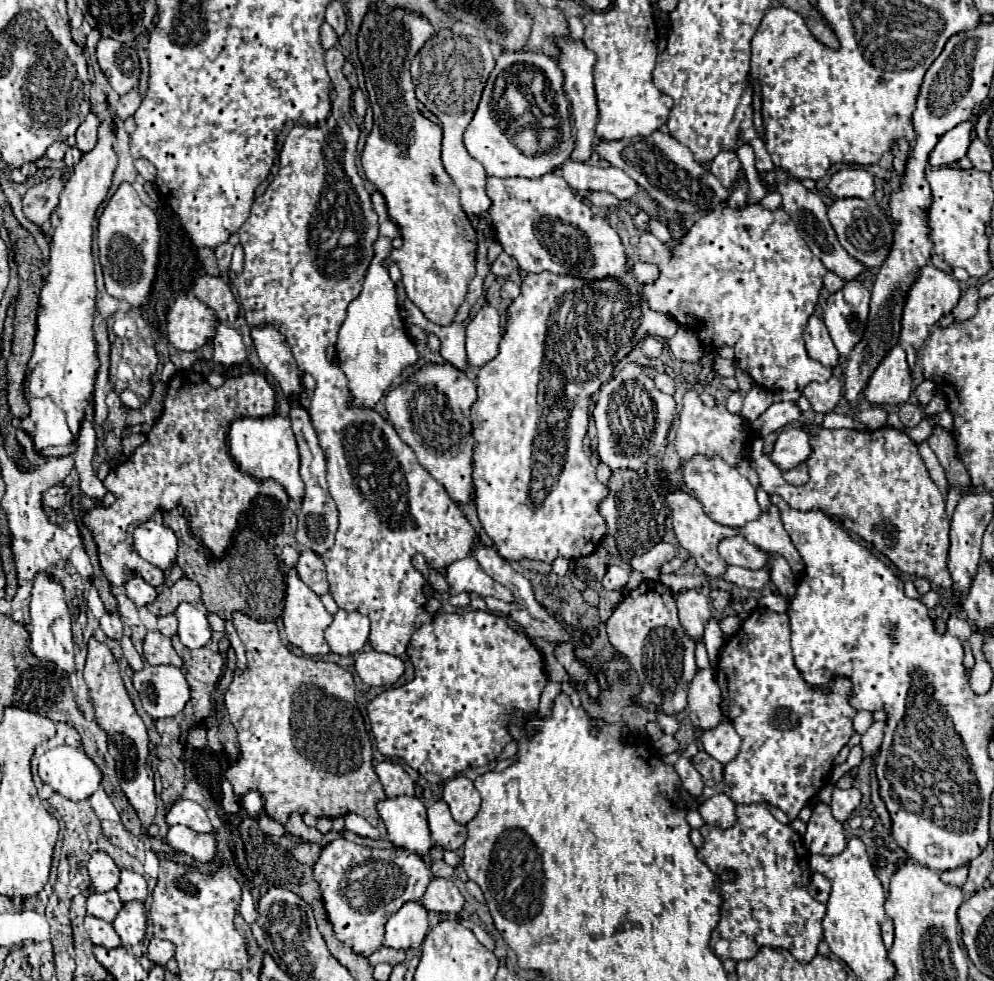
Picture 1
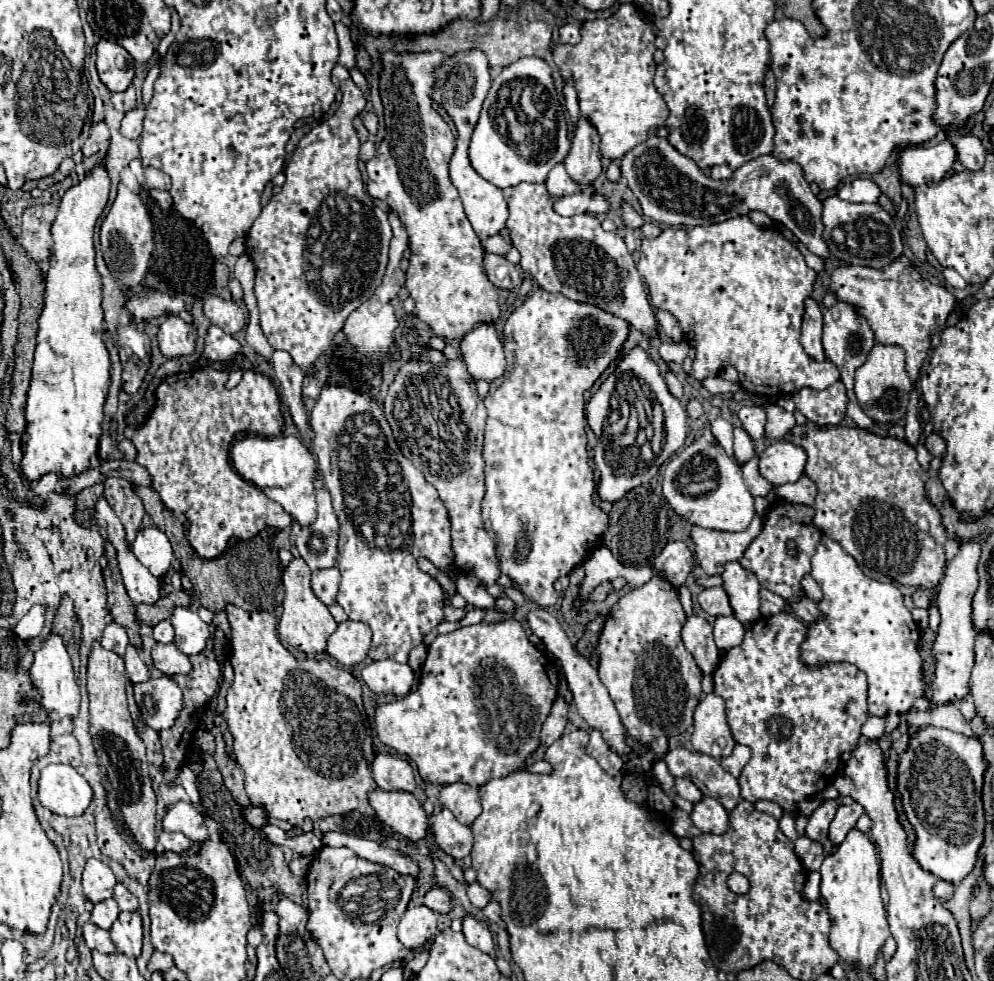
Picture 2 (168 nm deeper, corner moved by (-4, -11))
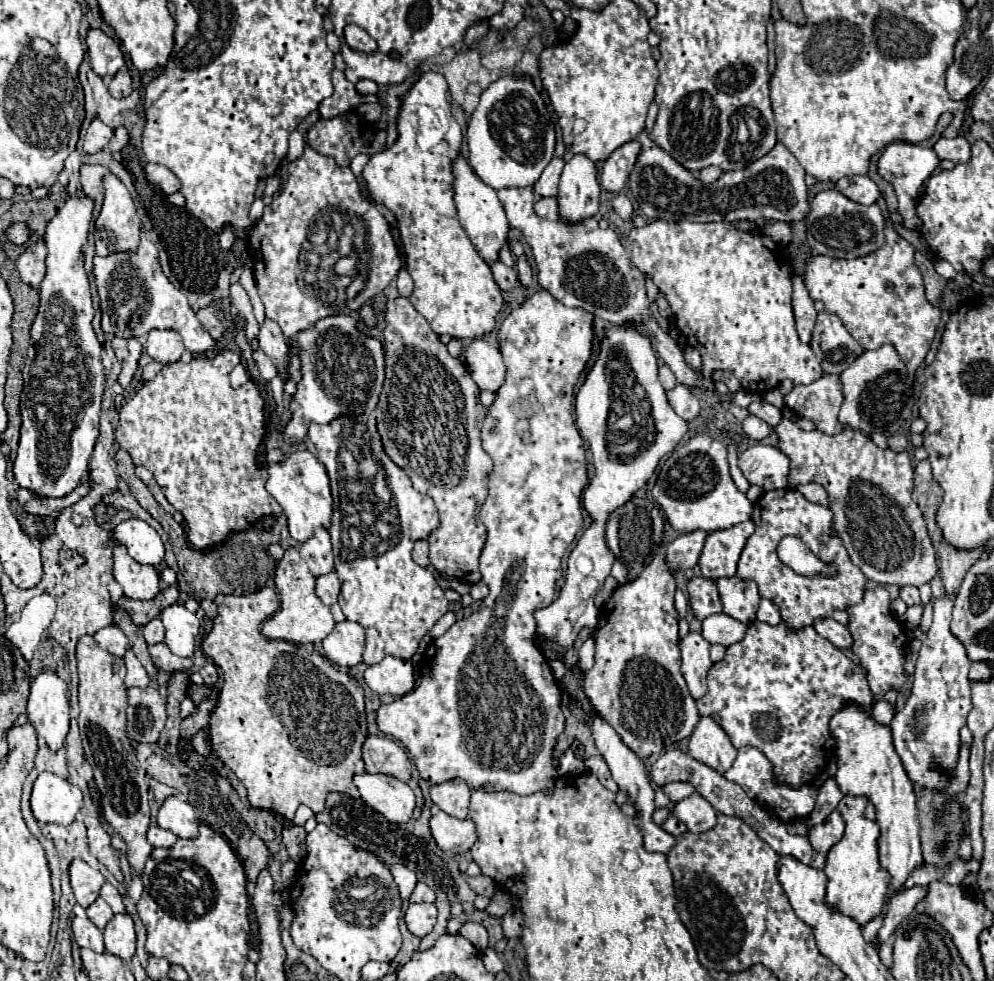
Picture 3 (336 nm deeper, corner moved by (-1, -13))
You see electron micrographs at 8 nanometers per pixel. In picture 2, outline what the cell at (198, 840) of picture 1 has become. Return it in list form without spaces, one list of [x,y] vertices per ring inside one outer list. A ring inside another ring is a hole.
[[[162,831],[160,837],[158,837],[158,843],[166,851],[174,851],[174,853],[186,853],[186,851],[192,849],[192,841],[184,833],[168,833],[168,831]]]

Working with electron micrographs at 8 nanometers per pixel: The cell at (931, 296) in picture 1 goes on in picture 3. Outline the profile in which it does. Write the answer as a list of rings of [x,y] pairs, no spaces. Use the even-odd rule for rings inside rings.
[[[885,219],[885,243],[877,251],[857,259],[811,255],[805,265],[805,287],[809,295],[815,301],[823,301],[825,309],[829,313],[835,313],[843,321],[847,331],[861,343],[863,349],[879,349],[885,343],[893,345],[909,371],[915,371],[923,363],[941,319],[941,309],[933,307],[925,299],[923,277],[915,265],[913,255],[915,255],[913,245],[907,243],[903,237],[899,237],[899,233],[893,229],[891,219]]]

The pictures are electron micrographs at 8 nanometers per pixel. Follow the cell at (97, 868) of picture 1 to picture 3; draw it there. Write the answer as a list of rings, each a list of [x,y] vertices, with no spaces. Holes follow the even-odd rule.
[[[83,859],[71,861],[69,879],[71,879],[73,895],[83,909],[87,909],[99,897],[99,889],[105,883],[105,877],[97,869],[89,867]]]

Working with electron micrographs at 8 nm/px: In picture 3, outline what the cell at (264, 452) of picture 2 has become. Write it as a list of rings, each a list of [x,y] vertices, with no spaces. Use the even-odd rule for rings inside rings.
[[[295,451],[283,463],[275,463],[269,467],[269,479],[265,489],[275,497],[283,515],[287,517],[289,535],[297,543],[305,543],[313,537],[317,527],[331,527],[331,513],[333,513],[333,497],[329,487],[329,477],[323,463],[311,451]]]

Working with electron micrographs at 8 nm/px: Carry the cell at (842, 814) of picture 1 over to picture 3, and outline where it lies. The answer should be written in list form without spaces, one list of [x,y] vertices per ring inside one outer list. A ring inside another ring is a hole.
[[[833,811],[823,823],[813,825],[809,829],[807,837],[809,837],[815,851],[827,853],[843,837],[843,829],[845,829],[845,821],[843,821],[841,813]]]

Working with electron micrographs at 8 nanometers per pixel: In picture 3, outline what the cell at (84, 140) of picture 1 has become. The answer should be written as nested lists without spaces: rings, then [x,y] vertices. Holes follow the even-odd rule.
[[[95,117],[85,133],[85,141],[83,141],[83,151],[85,153],[97,153],[101,149],[107,147],[107,143],[113,137],[113,129],[109,125],[105,125],[99,117]]]

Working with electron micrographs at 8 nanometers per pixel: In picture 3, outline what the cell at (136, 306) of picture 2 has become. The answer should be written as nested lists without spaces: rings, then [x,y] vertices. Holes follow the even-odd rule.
[[[141,229],[141,241],[135,251],[117,251],[107,257],[93,257],[93,275],[99,291],[99,301],[101,301],[101,327],[105,333],[111,333],[115,337],[141,337],[147,335],[151,329],[173,329],[183,337],[183,343],[189,351],[193,353],[205,353],[215,347],[215,341],[201,329],[201,323],[197,321],[193,309],[187,303],[187,295],[179,291],[163,273],[159,255],[157,255],[157,245],[145,235]]]

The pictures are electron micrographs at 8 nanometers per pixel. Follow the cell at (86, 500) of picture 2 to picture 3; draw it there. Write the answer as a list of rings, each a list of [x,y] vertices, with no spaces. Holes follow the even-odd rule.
[[[117,491],[117,493],[111,493],[109,497],[103,497],[103,503],[107,505],[115,505],[117,509],[129,509],[135,517],[141,517],[143,521],[147,521],[149,525],[153,525],[157,531],[161,531],[161,525],[137,503],[137,499],[131,495],[131,493],[123,493],[123,491]]]

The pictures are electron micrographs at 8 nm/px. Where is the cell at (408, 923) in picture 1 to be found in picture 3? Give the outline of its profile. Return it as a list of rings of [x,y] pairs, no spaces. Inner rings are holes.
[[[409,903],[405,913],[405,923],[409,931],[417,937],[425,937],[433,931],[437,921],[437,907],[435,903]]]

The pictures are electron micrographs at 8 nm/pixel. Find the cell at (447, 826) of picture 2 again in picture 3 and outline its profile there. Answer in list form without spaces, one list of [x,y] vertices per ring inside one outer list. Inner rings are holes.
[[[443,811],[431,817],[431,831],[441,851],[461,855],[477,841],[475,823],[471,819],[455,819]]]

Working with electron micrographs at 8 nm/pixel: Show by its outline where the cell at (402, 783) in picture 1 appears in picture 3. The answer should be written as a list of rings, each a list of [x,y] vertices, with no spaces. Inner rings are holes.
[[[369,733],[363,743],[363,761],[369,773],[393,775],[405,783],[411,777],[411,763],[405,749],[389,737]]]

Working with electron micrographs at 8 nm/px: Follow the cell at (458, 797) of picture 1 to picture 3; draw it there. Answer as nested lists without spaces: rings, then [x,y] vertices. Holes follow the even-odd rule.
[[[459,777],[455,779],[449,779],[445,783],[439,783],[439,785],[433,785],[433,803],[457,817],[457,819],[465,819],[467,817],[467,809],[469,809],[469,795],[471,795],[471,789],[467,787],[467,783]]]

